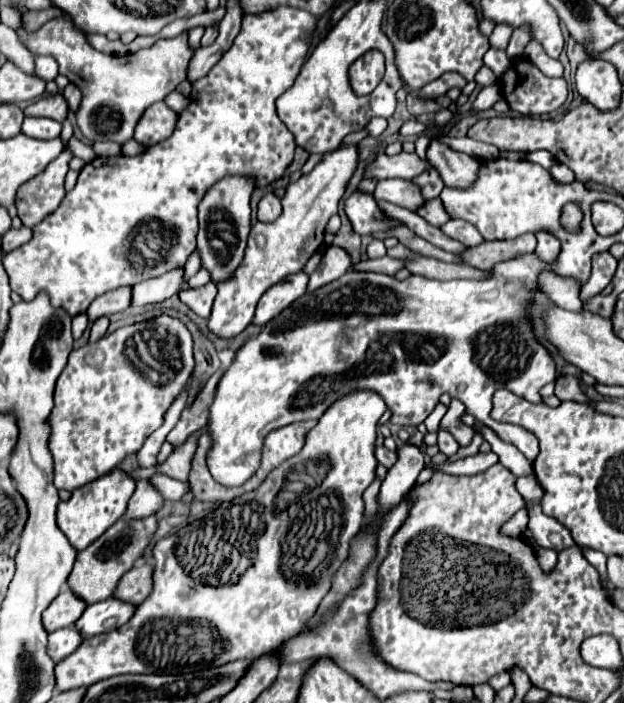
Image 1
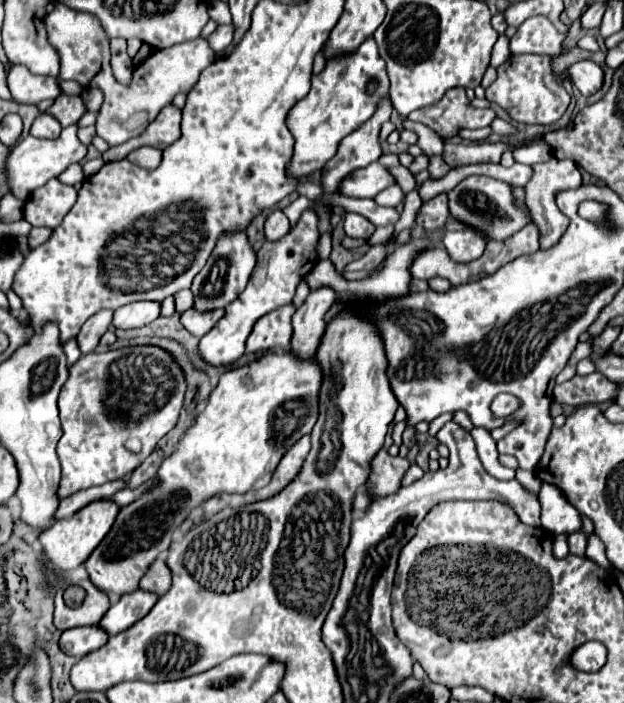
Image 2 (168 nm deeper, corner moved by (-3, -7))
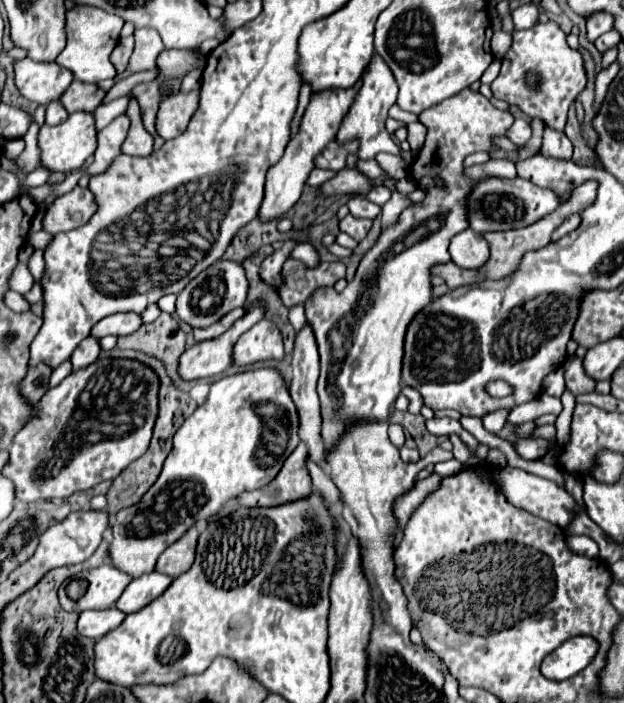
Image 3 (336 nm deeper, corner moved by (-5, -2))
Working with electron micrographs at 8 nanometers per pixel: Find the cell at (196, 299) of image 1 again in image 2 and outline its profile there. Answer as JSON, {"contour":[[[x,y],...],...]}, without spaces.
{"contour":[[[194,308],[186,310],[182,316],[180,316],[180,322],[182,326],[196,338],[202,338],[204,334],[208,334],[214,324],[224,316],[224,310],[214,310],[210,314],[194,314]]]}

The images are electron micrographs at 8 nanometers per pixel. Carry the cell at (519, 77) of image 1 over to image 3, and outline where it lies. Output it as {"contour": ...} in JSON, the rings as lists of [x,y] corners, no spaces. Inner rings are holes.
{"contour":[[[548,21],[544,25],[536,25],[524,31],[514,31],[512,39],[512,47],[502,59],[500,75],[496,77],[496,81],[492,81],[494,97],[520,107],[532,119],[542,119],[550,129],[562,131],[566,125],[568,107],[586,87],[582,53],[566,43],[566,35],[556,21]],[[528,73],[540,75],[540,85],[536,85],[536,89],[528,89],[528,81],[524,81]]]}

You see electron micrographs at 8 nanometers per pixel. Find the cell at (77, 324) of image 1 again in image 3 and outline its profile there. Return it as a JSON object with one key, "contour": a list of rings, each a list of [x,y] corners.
{"contour":[[[66,361],[66,363],[60,363],[56,369],[54,369],[54,373],[52,373],[52,383],[50,383],[50,387],[56,387],[66,375],[70,375],[72,373],[72,363],[70,361]]]}

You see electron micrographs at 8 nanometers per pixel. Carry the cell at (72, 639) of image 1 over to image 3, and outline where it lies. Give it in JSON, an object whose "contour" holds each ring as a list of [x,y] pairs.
{"contour":[[[116,607],[104,609],[104,611],[84,611],[78,619],[78,633],[90,639],[100,639],[112,629],[116,629],[124,621],[124,613]]]}

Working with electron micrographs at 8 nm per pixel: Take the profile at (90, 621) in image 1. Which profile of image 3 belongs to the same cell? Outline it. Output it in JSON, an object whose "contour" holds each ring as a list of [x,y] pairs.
{"contour":[[[148,573],[138,579],[132,579],[130,585],[124,589],[122,597],[118,599],[116,607],[126,615],[136,613],[148,603],[152,603],[156,597],[160,597],[170,583],[172,583],[172,577],[162,573]]]}

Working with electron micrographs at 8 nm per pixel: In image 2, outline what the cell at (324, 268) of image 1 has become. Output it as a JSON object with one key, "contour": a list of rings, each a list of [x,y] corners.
{"contour":[[[316,290],[310,292],[306,302],[296,310],[292,316],[292,346],[290,350],[300,358],[300,360],[310,360],[314,358],[320,338],[324,334],[324,316],[332,308],[336,300],[334,290]]]}

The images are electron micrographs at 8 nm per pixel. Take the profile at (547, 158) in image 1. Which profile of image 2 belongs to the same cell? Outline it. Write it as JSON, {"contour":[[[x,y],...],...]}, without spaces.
{"contour":[[[536,140],[534,144],[516,148],[516,150],[512,152],[512,156],[514,156],[516,162],[520,162],[520,164],[528,164],[528,166],[538,164],[538,162],[546,162],[546,158],[550,158],[550,154],[552,154],[552,150],[550,150],[548,142],[544,142],[544,140],[542,140],[542,142]]]}

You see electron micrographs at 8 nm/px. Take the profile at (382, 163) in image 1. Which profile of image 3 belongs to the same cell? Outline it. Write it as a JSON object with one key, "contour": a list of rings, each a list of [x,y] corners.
{"contour":[[[344,167],[322,185],[324,195],[366,195],[374,189],[372,179],[356,167]]]}

